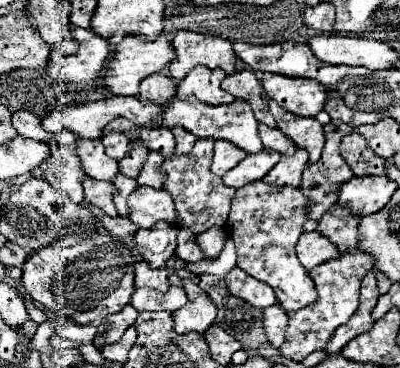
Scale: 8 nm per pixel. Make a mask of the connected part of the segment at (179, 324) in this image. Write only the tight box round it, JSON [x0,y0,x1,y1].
[174,279,218,333]

